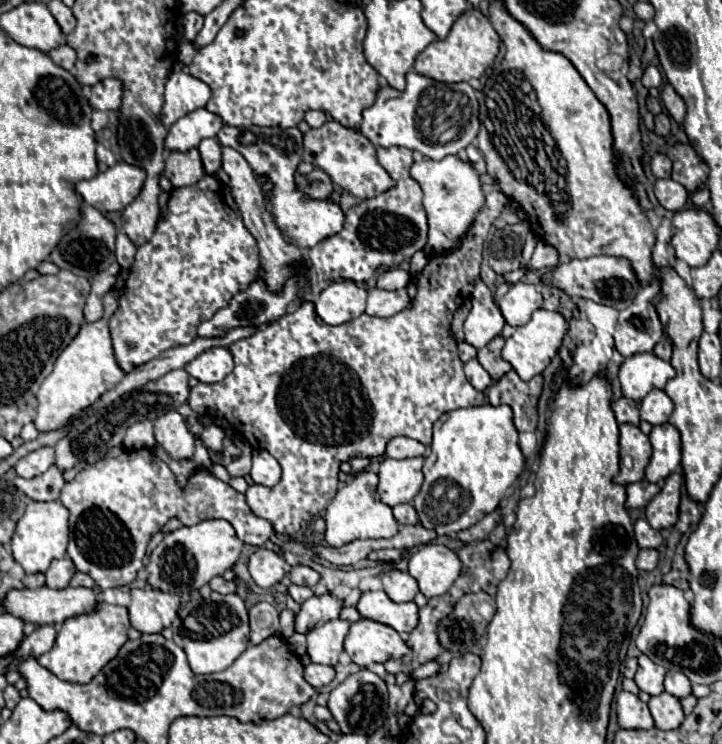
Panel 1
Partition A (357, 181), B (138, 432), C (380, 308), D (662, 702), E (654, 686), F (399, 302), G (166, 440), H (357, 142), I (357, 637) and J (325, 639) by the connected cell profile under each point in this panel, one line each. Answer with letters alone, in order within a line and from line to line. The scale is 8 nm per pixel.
A H
B
C F
D
E
G
I
J

